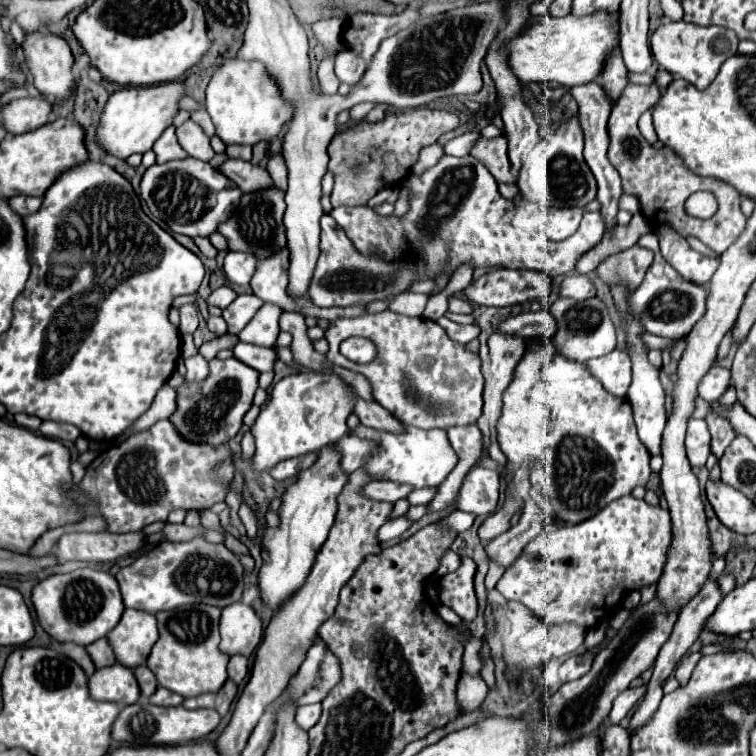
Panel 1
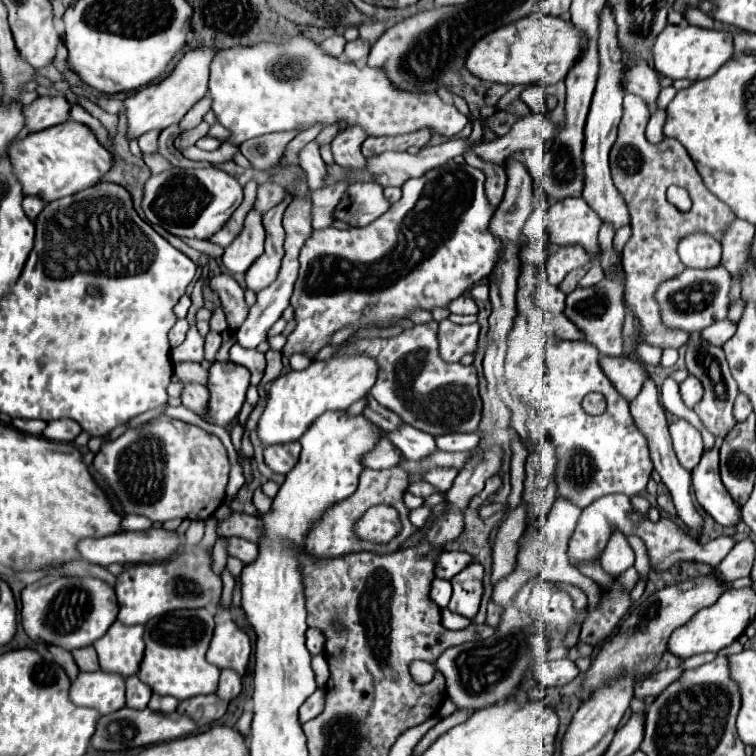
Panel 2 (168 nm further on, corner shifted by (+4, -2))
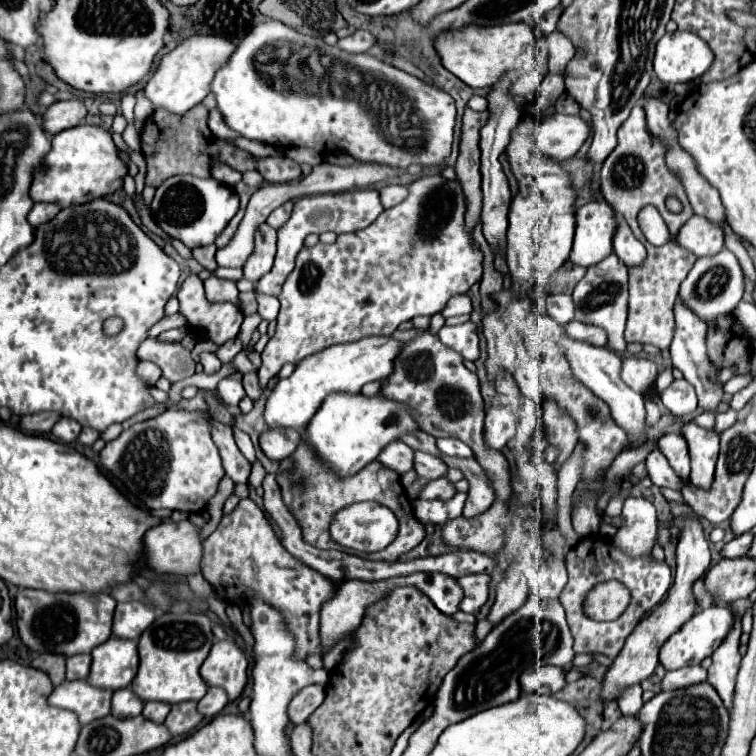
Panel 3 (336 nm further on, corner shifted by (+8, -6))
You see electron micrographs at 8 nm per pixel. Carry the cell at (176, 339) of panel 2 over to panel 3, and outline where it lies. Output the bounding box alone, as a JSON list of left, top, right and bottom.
[138,338,196,384]

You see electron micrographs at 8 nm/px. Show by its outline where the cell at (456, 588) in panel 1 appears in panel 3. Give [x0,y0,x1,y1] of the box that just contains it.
[458,574,492,614]

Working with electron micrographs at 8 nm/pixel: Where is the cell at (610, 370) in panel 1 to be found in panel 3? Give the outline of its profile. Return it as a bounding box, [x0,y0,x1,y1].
[622,356,658,394]

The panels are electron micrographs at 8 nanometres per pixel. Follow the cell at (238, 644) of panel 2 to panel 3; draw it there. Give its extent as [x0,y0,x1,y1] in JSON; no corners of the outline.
[200,640,248,702]

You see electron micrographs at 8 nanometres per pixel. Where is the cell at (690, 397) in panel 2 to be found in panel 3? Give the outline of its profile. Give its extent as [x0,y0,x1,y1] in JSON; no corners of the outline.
[662,380,696,416]

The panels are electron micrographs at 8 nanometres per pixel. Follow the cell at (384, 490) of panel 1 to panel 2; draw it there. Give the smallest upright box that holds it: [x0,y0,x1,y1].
[406,480,434,498]

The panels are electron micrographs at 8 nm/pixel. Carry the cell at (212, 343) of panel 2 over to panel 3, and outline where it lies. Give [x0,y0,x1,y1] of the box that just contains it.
[200,352,222,374]

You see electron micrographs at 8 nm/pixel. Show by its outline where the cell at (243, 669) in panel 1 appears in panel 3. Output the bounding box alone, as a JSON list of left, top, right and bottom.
[196,686,228,718]

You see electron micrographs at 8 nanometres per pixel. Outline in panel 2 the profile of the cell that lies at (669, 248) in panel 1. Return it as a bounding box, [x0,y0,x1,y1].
[678,234,722,268]

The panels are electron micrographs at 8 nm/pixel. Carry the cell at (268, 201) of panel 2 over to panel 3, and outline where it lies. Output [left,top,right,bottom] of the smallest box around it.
[268,202,292,228]

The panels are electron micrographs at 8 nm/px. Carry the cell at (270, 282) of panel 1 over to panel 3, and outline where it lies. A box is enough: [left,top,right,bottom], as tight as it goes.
[244,224,276,282]

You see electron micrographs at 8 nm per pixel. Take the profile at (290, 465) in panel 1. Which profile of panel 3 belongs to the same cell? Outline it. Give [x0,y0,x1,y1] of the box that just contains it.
[260,430,300,460]

